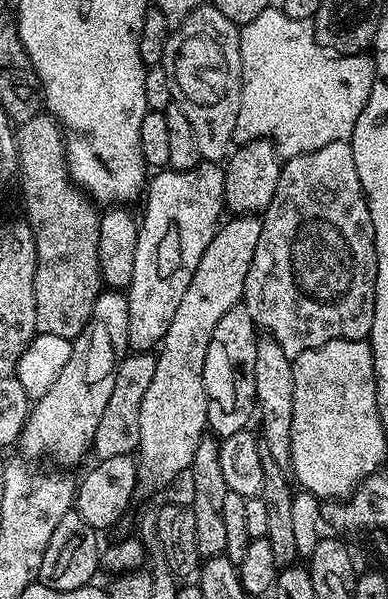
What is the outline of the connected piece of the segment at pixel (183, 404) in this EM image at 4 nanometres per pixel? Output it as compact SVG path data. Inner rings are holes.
M233 215L227 219L211 237L211 245L203 249L199 269L195 269L195 277L191 277L183 301L179 301L171 329L167 329L156 352L155 377L151 377L151 386L139 409L137 481L142 492L164 492L174 476L192 468L195 449L199 449L199 441L207 435L209 398L203 381L207 345L211 333L215 333L215 325L219 325L219 317L242 302L247 269L251 257L255 257L261 232L261 219L257 215Z

